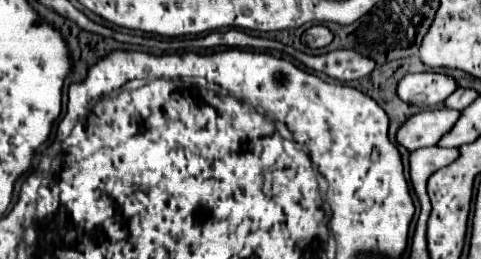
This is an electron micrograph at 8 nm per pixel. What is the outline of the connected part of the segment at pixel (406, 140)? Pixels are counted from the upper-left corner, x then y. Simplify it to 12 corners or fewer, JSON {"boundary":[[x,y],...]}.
{"boundary":[[434,108],[412,116],[396,134],[418,150],[436,146],[460,112]]}

